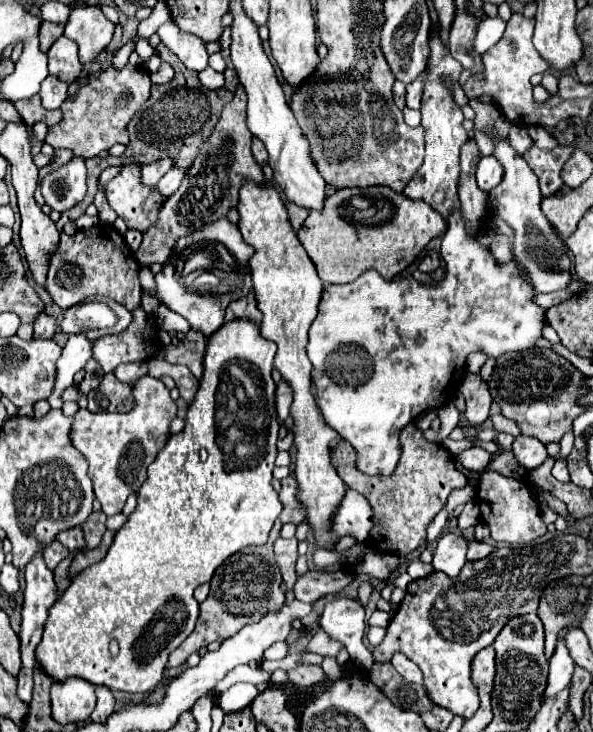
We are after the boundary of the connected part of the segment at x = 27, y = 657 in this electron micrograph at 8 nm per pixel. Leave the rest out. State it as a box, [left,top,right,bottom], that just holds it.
[17,556,57,702]

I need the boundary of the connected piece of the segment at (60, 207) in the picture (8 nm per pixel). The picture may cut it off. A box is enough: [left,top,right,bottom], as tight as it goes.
[41,156,87,212]

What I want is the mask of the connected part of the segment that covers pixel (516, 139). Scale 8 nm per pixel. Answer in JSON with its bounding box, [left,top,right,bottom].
[507,126,533,154]

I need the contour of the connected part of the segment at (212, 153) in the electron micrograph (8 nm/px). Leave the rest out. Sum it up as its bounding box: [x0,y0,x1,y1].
[135,88,265,266]

